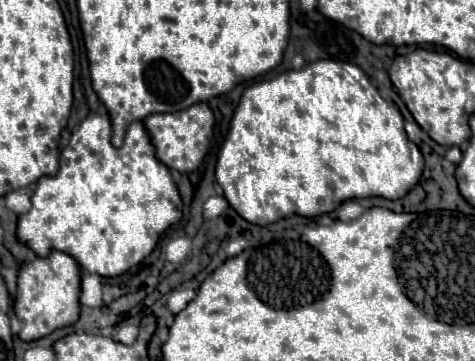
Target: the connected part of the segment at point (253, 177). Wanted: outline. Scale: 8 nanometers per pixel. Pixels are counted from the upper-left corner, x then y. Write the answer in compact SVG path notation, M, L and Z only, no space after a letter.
M322 59L322 61L308 63L302 69L290 69L290 71L284 71L284 73L272 77L272 79L258 81L258 83L246 87L246 91L242 93L242 99L240 99L236 111L234 111L228 137L226 137L226 141L224 141L224 145L220 147L220 153L218 153L216 181L224 189L224 197L228 199L230 207L240 217L244 217L246 221L250 221L254 225L270 225L270 223L274 223L282 217L288 217L288 215L314 217L314 215L334 211L346 199L362 199L362 197L400 199L418 183L423 169L424 159L421 151L415 143L408 139L406 131L404 131L404 119L402 119L402 113L398 111L398 107L380 97L378 89L370 83L366 73L358 65L332 61L332 59Z

